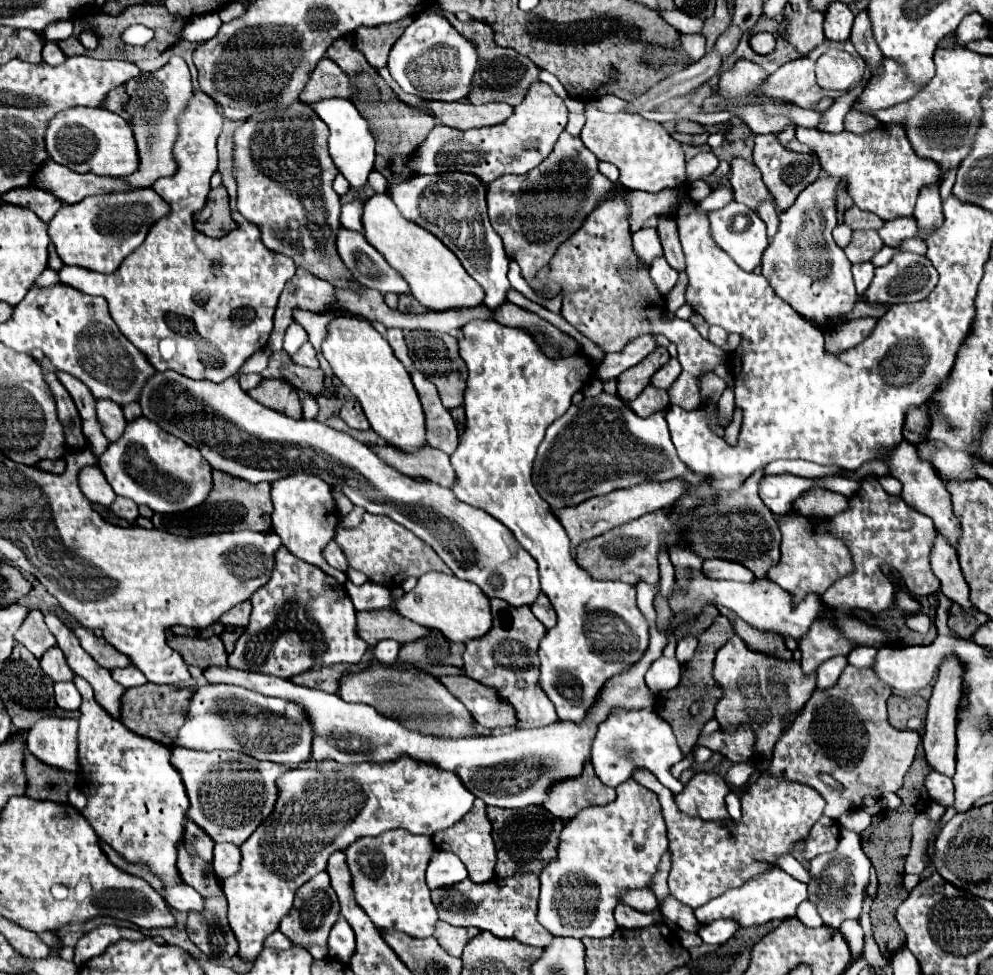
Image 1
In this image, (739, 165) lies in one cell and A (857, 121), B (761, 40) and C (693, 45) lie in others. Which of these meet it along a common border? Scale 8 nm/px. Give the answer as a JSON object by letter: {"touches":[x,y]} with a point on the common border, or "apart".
{"A":"apart","B":"apart","C":"apart"}

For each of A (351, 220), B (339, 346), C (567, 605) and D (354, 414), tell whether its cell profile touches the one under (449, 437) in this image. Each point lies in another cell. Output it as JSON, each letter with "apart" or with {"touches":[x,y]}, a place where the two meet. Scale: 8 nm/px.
{"A":"apart","B":{"touches":[422,406]},"C":{"touches":[457,445]},"D":"apart"}

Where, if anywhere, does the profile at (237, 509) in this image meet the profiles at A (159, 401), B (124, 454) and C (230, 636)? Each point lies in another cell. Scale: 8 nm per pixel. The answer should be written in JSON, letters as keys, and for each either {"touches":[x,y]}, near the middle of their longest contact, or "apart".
{"A":{"touches":[240,477]},"B":{"touches":[192,508]},"C":"apart"}

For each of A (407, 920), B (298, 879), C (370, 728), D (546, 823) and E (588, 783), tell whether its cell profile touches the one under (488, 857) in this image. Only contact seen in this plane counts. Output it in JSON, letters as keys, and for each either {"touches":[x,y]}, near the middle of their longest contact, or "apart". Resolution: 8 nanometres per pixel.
{"A":{"touches":[433,843]},"B":{"touches":[457,821]},"C":{"touches":[481,800]},"D":{"touches":[492,840]},"E":"apart"}

